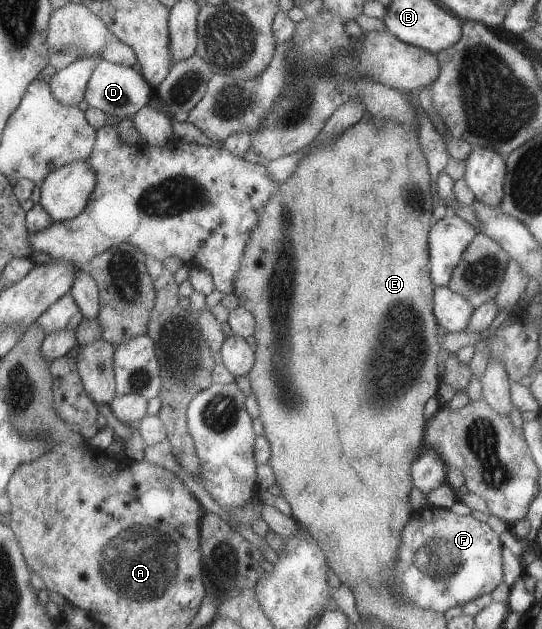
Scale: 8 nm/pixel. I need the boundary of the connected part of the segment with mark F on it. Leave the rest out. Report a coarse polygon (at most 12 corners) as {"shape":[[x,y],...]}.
{"shape":[[413,511],[389,588],[444,613],[503,581],[499,535]]}

